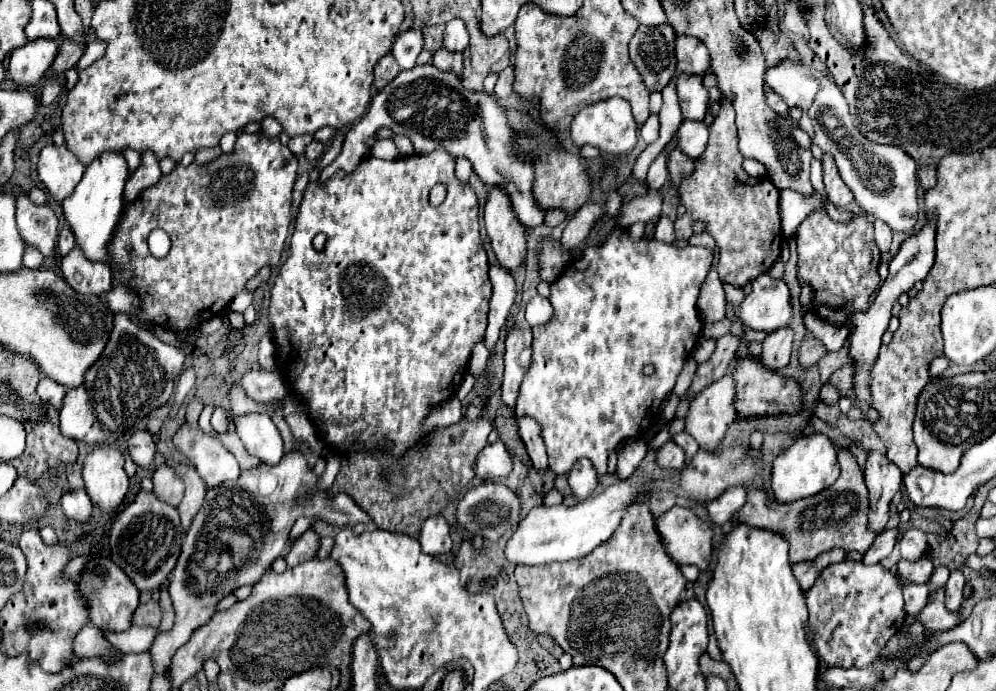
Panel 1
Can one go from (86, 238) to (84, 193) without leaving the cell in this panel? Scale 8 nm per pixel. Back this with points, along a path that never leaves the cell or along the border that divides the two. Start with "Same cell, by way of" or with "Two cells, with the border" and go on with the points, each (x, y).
Same cell, by way of (82, 212)

